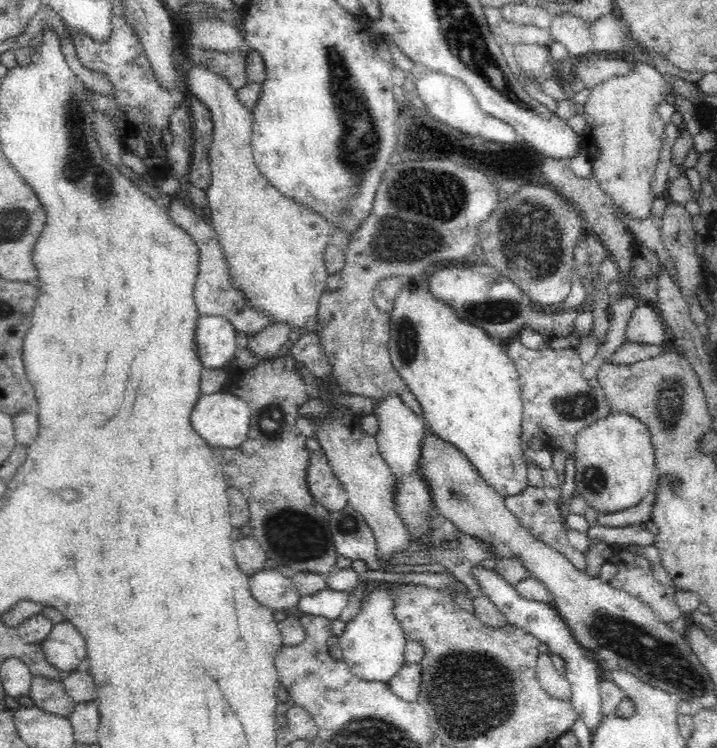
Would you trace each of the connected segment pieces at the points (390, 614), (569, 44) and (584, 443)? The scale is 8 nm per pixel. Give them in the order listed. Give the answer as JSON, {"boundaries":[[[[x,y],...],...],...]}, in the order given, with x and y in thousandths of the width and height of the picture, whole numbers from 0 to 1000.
{"boundaries":[[[[524,786],[524,791],[516,794],[516,802],[505,807],[502,821],[483,837],[480,848],[474,850],[474,869],[477,882],[485,888],[488,898],[497,901],[499,909],[508,912],[544,912],[563,890],[563,874],[566,874],[566,848],[561,842],[561,834],[550,824],[550,807],[547,807],[547,786]]],[[[773,16],[770,27],[770,56],[781,56],[789,61],[798,78],[815,78],[826,72],[826,45],[823,35],[809,24],[795,21],[792,16]]],[[[851,553],[842,561],[834,561],[828,567],[823,567],[820,572],[815,572],[806,583],[803,583],[803,610],[801,610],[801,623],[803,623],[803,663],[815,666],[815,671],[820,674],[820,679],[831,682],[834,687],[856,687],[856,684],[868,684],[876,679],[890,676],[893,671],[898,671],[909,655],[909,647],[918,639],[918,628],[915,628],[915,615],[912,615],[912,594],[907,586],[904,572],[887,561],[879,553]]]]}

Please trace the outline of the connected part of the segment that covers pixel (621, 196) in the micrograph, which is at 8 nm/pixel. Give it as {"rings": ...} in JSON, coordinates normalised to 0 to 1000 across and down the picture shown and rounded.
{"rings":[[[884,86],[876,102],[851,104],[842,112],[826,118],[820,136],[815,139],[817,182],[812,198],[817,198],[826,214],[831,243],[837,254],[868,278],[868,283],[884,297],[909,294],[909,273],[923,265],[909,254],[909,235],[918,227],[929,166],[921,160],[915,144],[937,126],[926,104],[901,86]]]}

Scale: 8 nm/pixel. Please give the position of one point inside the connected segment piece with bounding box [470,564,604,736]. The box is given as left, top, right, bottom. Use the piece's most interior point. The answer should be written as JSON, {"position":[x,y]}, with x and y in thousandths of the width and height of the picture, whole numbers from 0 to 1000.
{"position":[755,829]}

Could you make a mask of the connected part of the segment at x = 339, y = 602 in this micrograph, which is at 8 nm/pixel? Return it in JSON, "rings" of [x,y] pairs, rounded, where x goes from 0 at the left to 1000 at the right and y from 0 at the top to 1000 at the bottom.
{"rings":[[[449,789],[435,797],[418,799],[416,802],[416,818],[418,821],[432,821],[444,826],[455,826],[460,832],[471,829],[477,816],[485,810],[485,797],[488,791],[469,791],[469,789]]]}

